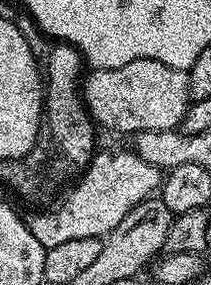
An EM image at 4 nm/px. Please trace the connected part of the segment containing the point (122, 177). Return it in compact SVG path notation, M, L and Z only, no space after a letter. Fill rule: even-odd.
M125 149L94 152L89 164L84 166L82 173L85 174L78 179L73 190L70 188L52 207L41 207L33 211L37 213L28 214L31 235L39 239L45 250L60 247L71 239L108 238L140 201L147 200L160 190L162 170L139 159L137 153Z

